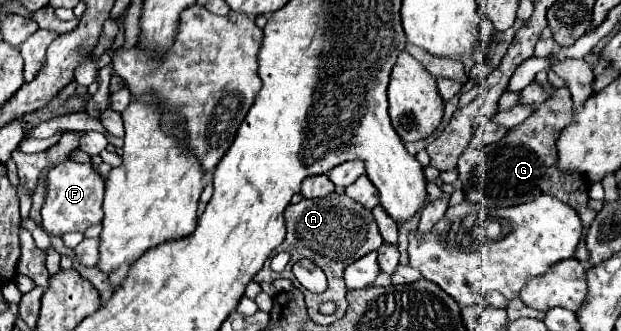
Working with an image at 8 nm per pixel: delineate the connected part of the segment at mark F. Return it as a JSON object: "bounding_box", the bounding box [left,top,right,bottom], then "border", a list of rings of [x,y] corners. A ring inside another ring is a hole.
{"bounding_box":[42,159,104,237],"border":[[[72,159],[62,161],[48,173],[48,189],[42,203],[42,229],[54,237],[70,231],[86,231],[90,225],[102,221],[104,181],[90,163],[76,163]]]}

